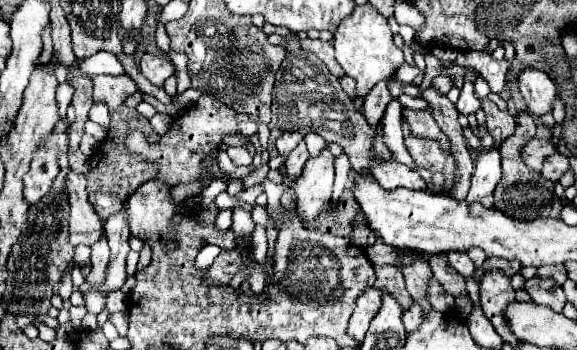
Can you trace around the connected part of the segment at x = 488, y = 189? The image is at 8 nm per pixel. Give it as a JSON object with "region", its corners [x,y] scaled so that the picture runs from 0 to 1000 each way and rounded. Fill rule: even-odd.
{"region":[[[860,423],[835,429],[825,451],[825,480],[818,497],[818,526],[808,577],[832,577],[839,560],[853,554],[867,520],[867,440]]]}

